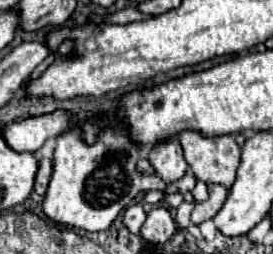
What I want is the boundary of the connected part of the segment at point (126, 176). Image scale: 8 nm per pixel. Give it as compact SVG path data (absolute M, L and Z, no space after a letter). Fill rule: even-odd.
M108 125L102 129L94 145L82 143L78 127L68 129L56 137L52 177L44 195L42 211L48 219L66 227L106 231L140 191L166 191L166 183L162 183L160 177L144 177L136 171L138 153L140 147L130 141L128 127L124 125Z

